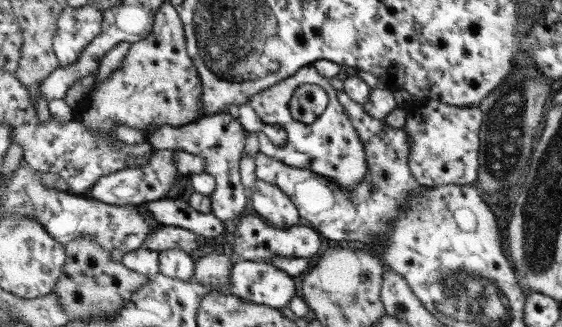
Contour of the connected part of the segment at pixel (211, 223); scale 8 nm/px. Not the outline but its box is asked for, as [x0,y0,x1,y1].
[142,196,226,240]

